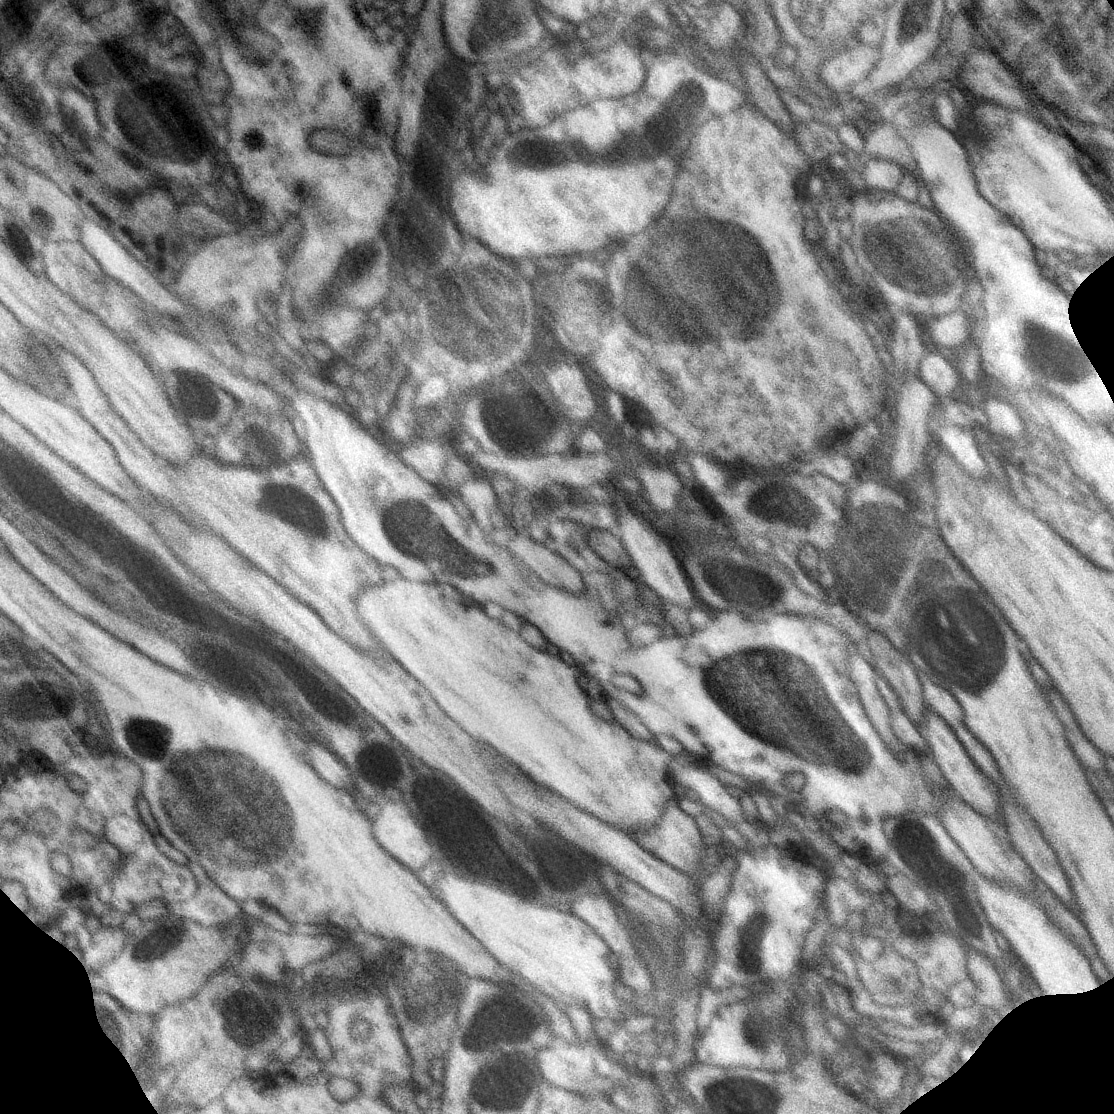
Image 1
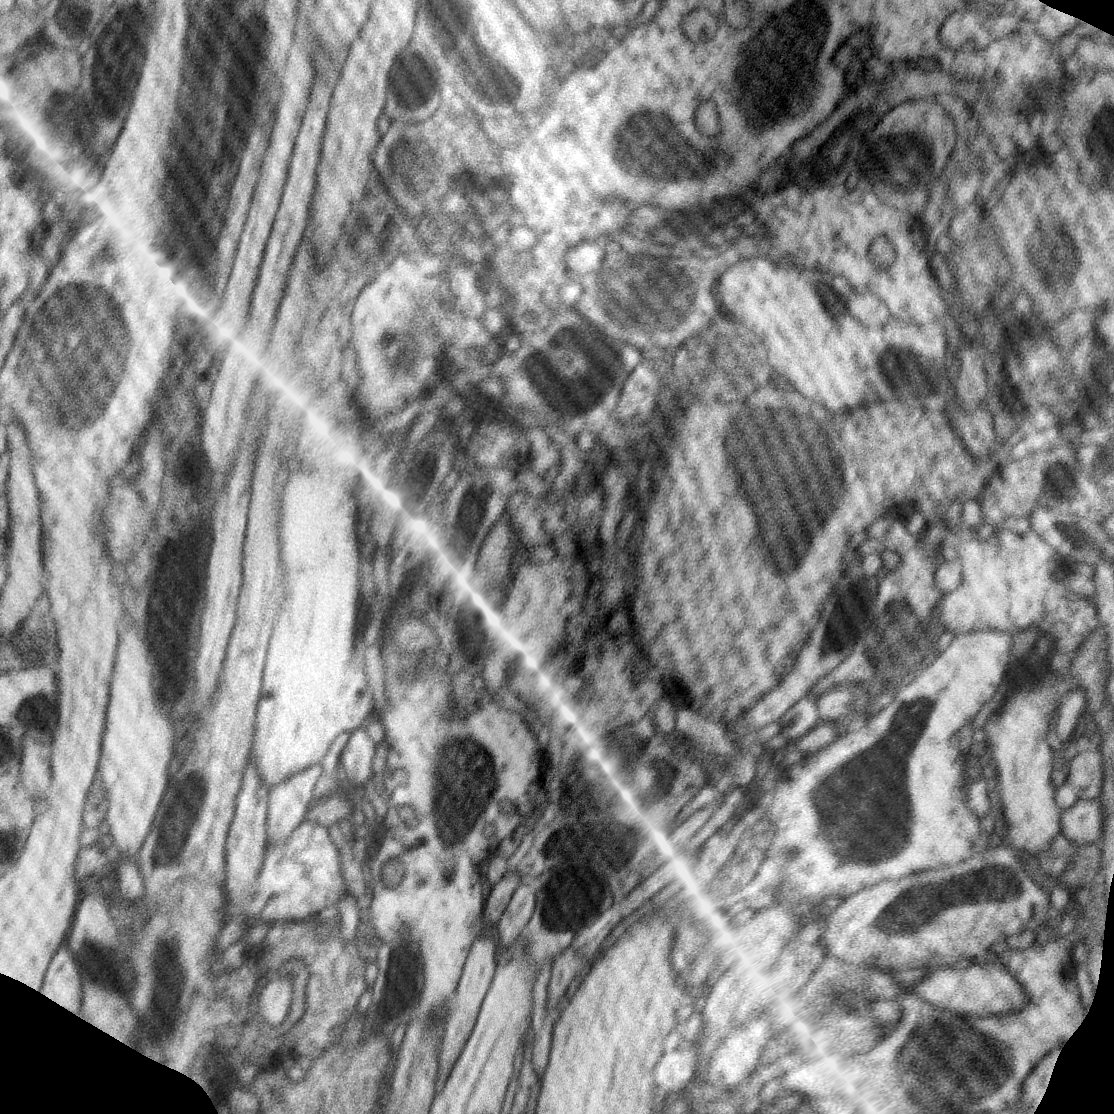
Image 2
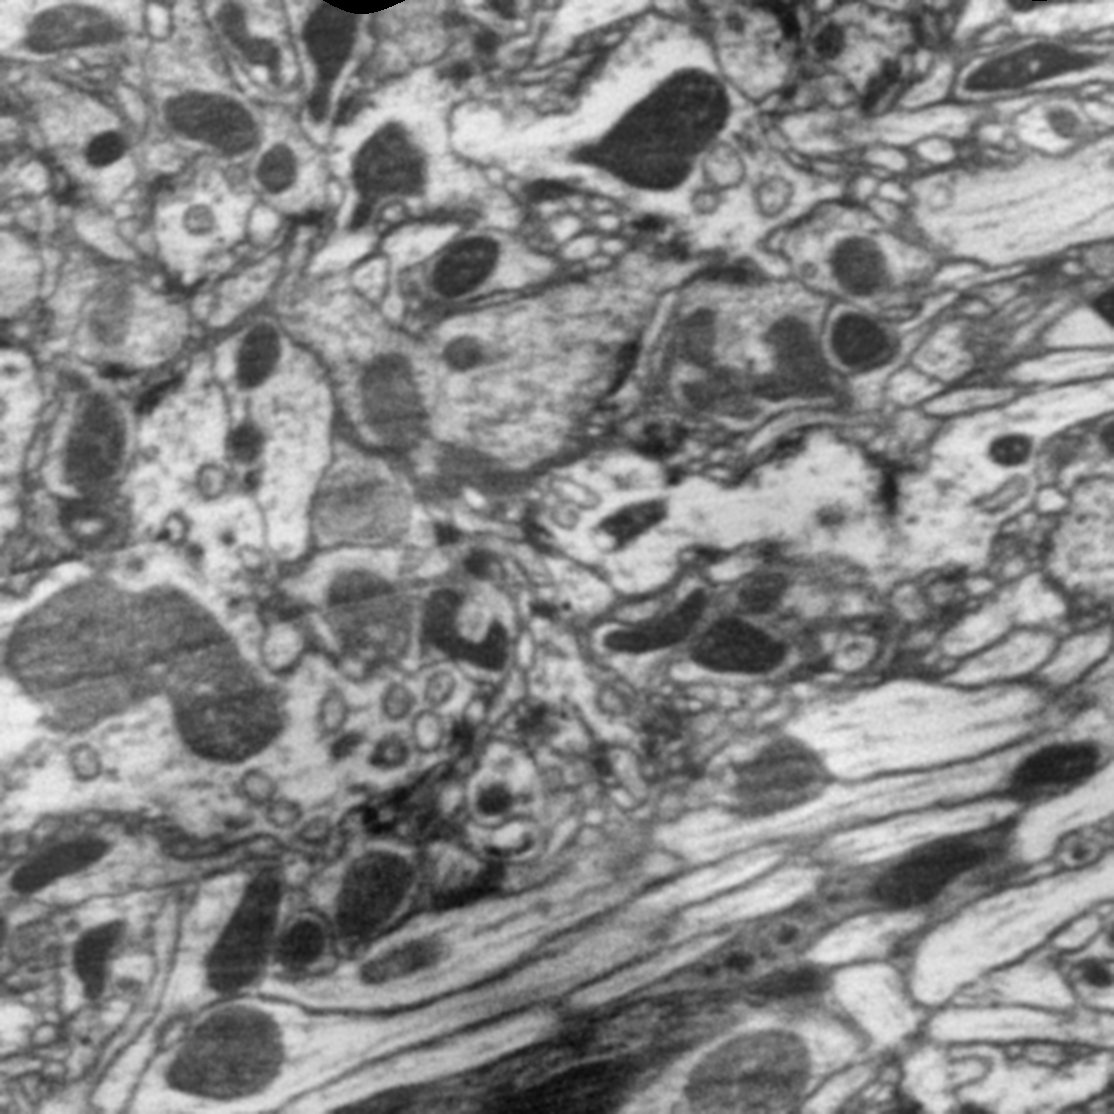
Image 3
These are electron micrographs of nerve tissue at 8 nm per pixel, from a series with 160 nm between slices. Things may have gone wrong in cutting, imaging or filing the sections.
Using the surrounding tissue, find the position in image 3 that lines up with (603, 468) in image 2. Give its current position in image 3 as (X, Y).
(518, 549)

